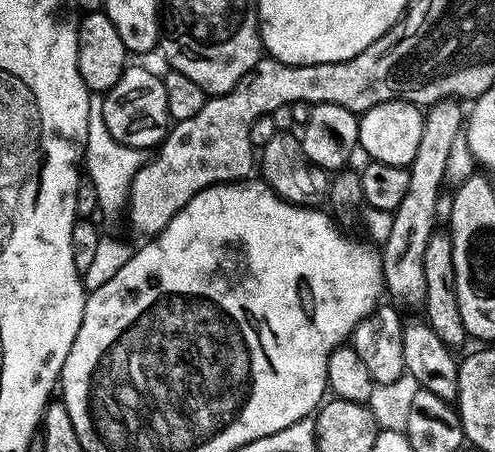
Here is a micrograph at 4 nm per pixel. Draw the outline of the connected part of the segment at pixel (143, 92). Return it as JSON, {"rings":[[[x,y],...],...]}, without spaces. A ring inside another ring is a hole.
{"rings":[[[134,66],[124,68],[117,86],[113,86],[103,96],[103,117],[113,139],[127,147],[140,150],[158,149],[173,124],[169,114],[169,102],[165,102],[165,86],[162,79],[158,75],[154,76],[147,68],[134,68]]]}

